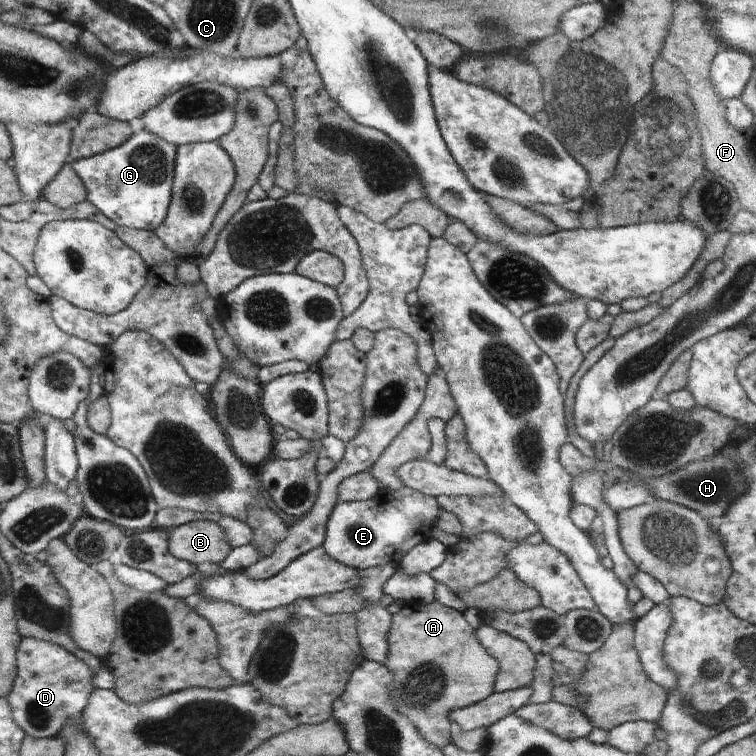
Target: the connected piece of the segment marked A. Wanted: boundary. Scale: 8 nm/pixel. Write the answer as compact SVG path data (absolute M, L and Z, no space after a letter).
M437 601L406 603L398 614L392 615L391 624L387 637L387 658L382 665L393 674L393 684L389 687L389 698L393 708L399 716L406 718L418 730L419 736L422 736L424 741L438 748L449 745L451 713L484 701L495 693L498 662L479 644L475 630L466 622L465 616Z

